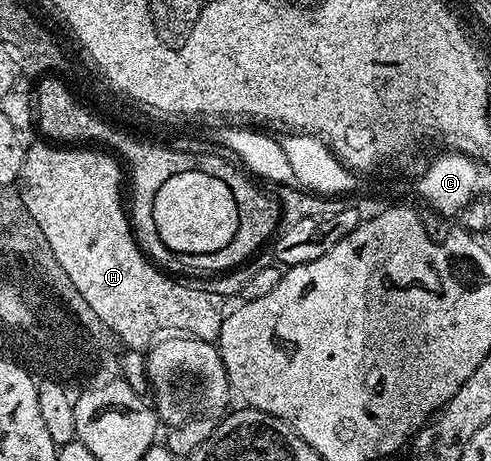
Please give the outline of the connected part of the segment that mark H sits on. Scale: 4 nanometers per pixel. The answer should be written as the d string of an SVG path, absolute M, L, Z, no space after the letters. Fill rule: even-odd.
M36 142L25 153L19 193L76 289L99 317L119 334L126 349L148 349L162 334L216 341L227 315L224 298L209 288L188 288L180 284L185 282L166 274L138 248L123 196L121 200L121 170L123 172L122 165L108 151L93 146L54 146L49 142Z

